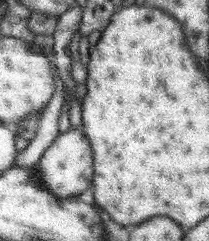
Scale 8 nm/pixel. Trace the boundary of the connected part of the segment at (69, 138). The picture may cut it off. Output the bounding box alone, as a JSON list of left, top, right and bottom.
[36,128,95,199]

